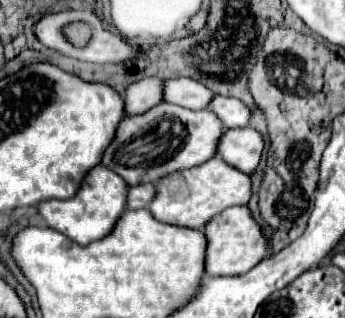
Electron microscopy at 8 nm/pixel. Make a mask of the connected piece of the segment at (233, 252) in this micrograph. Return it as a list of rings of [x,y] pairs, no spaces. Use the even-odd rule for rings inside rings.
[[[247,205],[241,207],[229,207],[221,215],[213,217],[205,225],[207,235],[207,275],[211,277],[229,277],[229,275],[243,275],[245,271],[251,271],[259,261],[267,257],[271,251],[269,239],[259,229],[259,223],[253,219]]]

